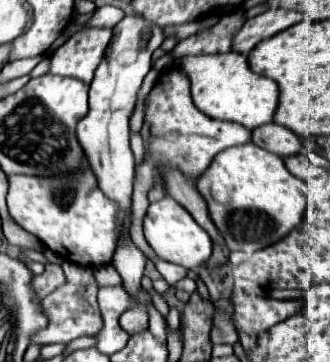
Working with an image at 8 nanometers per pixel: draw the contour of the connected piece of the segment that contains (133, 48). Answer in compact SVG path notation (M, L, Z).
M124 16L114 28L112 42L100 62L96 76L90 84L90 110L78 122L76 136L86 152L94 174L98 174L100 190L120 204L120 230L126 208L132 204L132 184L134 184L134 156L130 150L130 128L128 120L132 116L138 90L142 88L144 76L150 70L152 52L164 42L164 32L154 22L144 20L142 16Z

